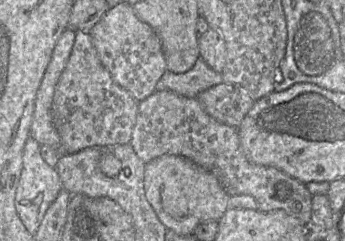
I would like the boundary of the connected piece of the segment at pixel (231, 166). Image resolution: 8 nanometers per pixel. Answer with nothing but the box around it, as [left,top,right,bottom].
[130,90,313,225]

